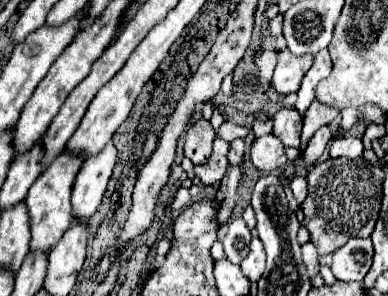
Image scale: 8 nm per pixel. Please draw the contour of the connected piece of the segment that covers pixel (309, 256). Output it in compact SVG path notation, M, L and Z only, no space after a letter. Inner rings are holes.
M306 242L302 246L302 258L304 258L304 264L308 268L308 274L316 276L318 270L320 270L320 262L318 262L320 256L318 256L318 250L316 250L316 246L312 242Z

